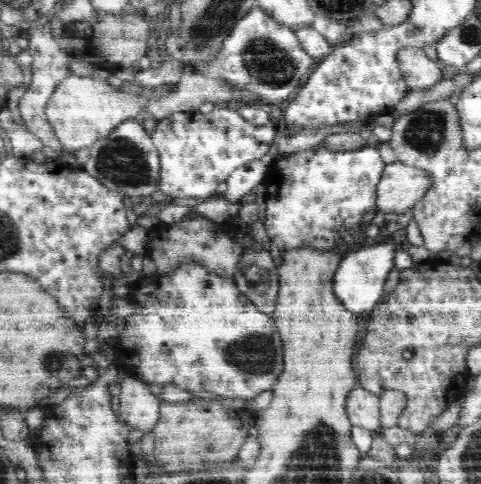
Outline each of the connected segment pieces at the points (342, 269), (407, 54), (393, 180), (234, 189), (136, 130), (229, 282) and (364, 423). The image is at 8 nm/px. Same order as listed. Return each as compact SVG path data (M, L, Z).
M382 243L375 246L360 247L344 254L333 278L333 289L338 301L346 310L356 315L373 310L384 298L384 282L395 266L394 243Z
M402 48L397 62L409 90L430 89L443 81L441 64L430 60L420 48Z
M400 161L388 164L376 186L376 209L381 213L405 213L432 186L430 172Z
M260 159L236 168L226 180L227 191L221 195L214 194L214 196L222 196L230 202L240 203L243 196L246 196L255 186L263 182L268 168L269 166Z
M134 119L118 124L108 136L100 138L89 147L90 158L81 167L90 176L99 180L106 188L119 192L129 204L137 206L138 202L151 202L151 196L160 184L159 153L154 147L151 135L144 125Z
M184 260L180 262L174 270L159 274L157 271L152 276L141 277L135 283L131 284L131 290L128 300L134 305L135 313L125 318L126 328L119 336L114 337L113 354L116 359L117 368L122 368L130 377L136 377L150 386L158 384L161 388L166 383L174 383L176 387L186 389L186 391L194 391L200 396L222 396L224 398L241 398L251 400L264 390L271 390L276 384L278 377L283 373L283 342L275 330L275 320L268 314L261 312L255 303L248 300L244 294L238 289L235 281L228 277L222 277L215 272L210 272L204 268L202 263L196 260Z
M360 386L354 387L346 400L346 412L353 426L361 426L373 432L381 429L378 395Z

